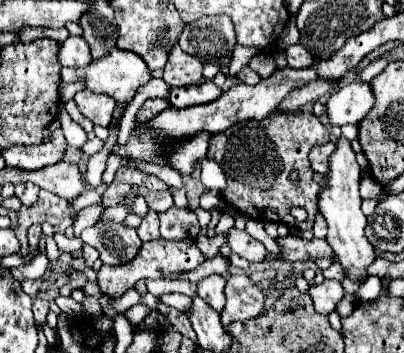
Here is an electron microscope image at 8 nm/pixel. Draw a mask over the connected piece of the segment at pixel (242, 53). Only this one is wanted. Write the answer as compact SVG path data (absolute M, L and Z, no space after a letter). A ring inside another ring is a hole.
M236 45L234 51L232 51L232 57L230 57L230 63L228 63L228 77L230 77L230 79L236 79L238 71L240 71L242 67L246 67L248 61L250 61L256 53L262 53L262 51L260 51L260 49L254 49L254 47L240 47L240 45Z

